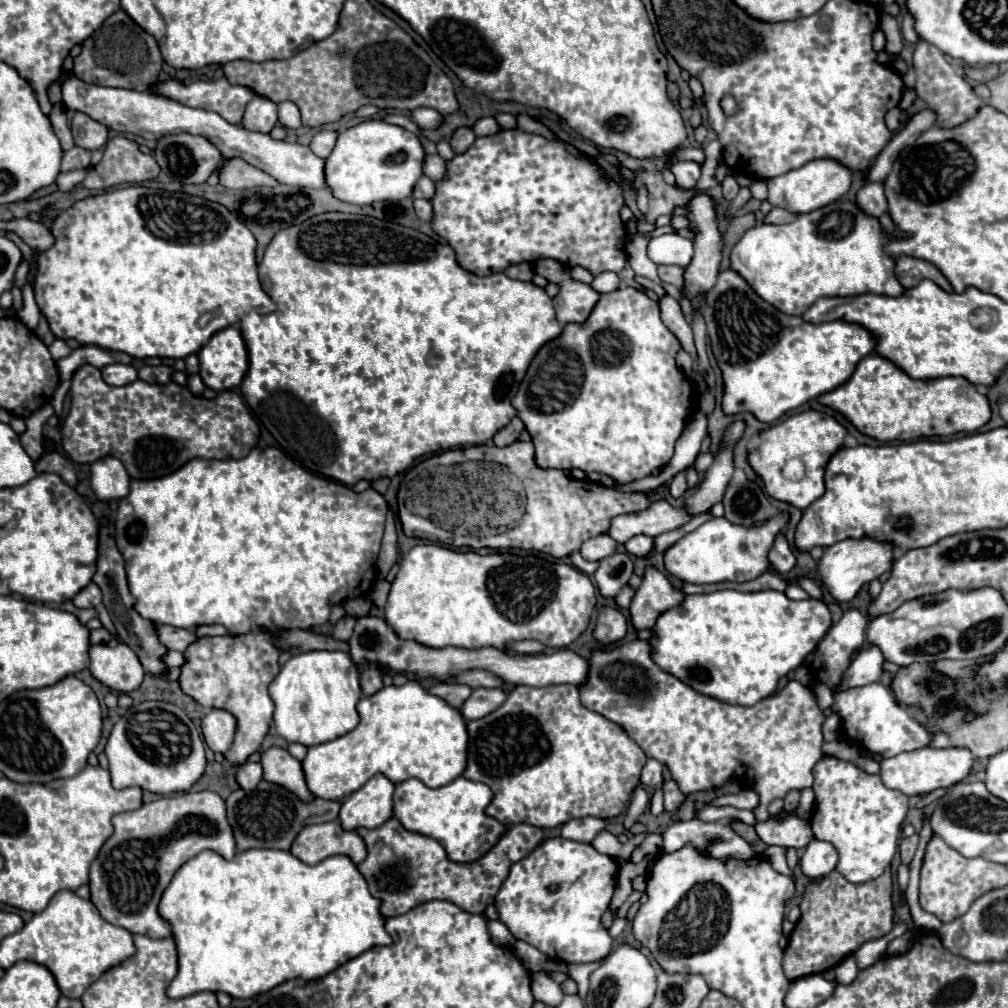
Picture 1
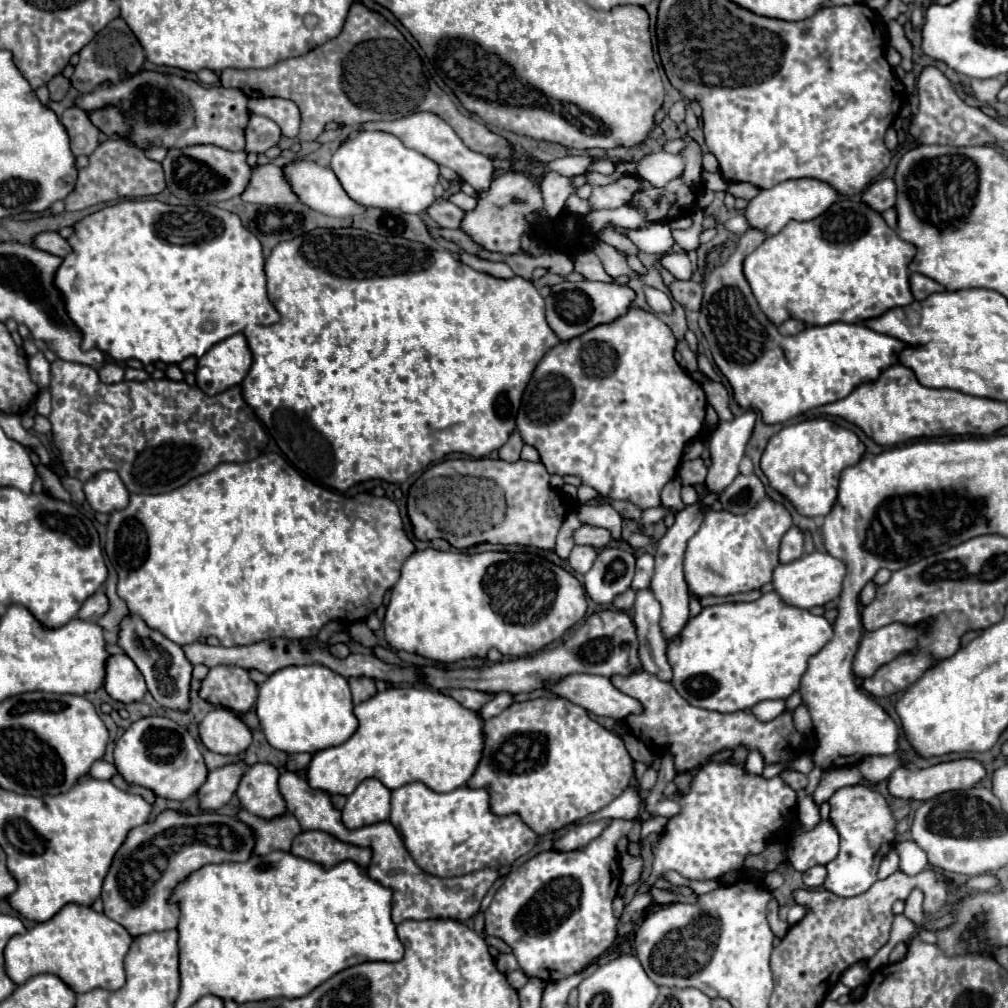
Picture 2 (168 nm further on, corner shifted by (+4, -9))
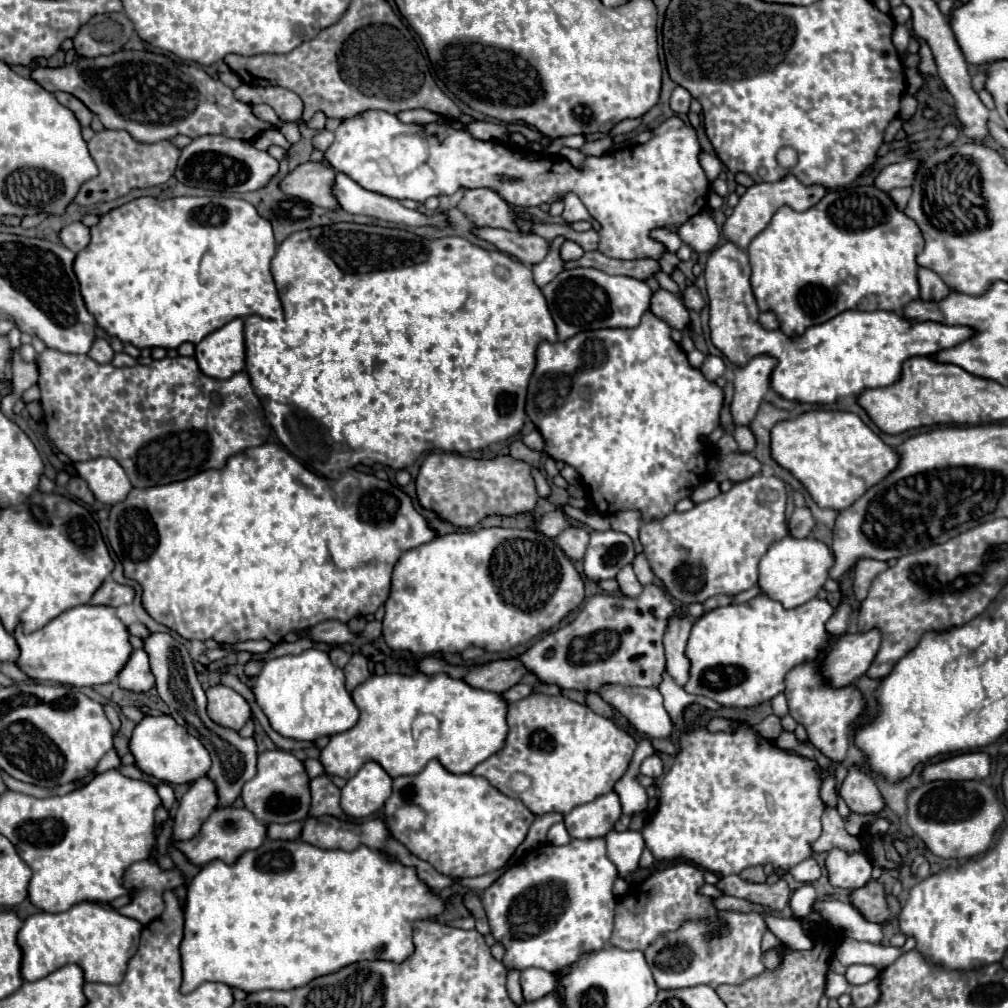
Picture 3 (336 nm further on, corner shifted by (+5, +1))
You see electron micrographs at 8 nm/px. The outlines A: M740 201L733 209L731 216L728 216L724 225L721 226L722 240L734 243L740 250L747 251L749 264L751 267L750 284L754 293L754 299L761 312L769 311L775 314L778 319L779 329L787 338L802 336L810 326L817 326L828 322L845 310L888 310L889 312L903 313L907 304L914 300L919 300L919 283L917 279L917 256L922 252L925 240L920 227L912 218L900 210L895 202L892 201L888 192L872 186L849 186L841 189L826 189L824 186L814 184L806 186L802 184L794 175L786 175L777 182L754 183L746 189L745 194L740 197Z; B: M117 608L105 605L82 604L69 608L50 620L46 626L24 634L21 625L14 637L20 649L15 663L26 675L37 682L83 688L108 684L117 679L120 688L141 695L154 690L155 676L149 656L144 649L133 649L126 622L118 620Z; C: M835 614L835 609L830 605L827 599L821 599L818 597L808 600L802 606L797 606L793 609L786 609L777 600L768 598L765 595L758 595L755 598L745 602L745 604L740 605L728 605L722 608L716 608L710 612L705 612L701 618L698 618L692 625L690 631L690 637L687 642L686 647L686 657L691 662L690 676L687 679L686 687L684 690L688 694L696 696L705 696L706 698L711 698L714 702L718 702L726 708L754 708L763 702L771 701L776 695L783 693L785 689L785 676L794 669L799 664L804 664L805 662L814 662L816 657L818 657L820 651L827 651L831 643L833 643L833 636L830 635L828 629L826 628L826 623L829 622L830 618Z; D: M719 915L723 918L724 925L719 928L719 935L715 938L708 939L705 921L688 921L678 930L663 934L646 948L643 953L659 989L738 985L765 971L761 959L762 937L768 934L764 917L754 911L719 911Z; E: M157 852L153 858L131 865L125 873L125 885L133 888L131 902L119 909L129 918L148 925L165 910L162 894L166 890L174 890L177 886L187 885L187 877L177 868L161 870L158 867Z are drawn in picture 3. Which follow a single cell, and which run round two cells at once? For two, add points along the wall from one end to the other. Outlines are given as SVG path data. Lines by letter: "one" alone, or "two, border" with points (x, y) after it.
A: two, border (827, 189), (816, 203), (803, 211), (782, 205), (749, 242), (747, 250)
B: two, border (133, 649), (117, 674), (117, 678)
C: one
D: one
E: one

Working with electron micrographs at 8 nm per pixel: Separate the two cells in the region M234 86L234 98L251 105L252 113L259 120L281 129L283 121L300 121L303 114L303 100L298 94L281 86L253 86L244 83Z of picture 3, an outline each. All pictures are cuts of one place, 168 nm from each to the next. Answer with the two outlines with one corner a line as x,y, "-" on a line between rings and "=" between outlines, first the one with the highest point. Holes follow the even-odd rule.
244,83
234,86
234,98
245,104
266,104
274,109
282,121
300,121
303,114
303,100
298,94
281,86
253,86
=
256,104
251,105
252,113
256,115
259,120
263,120
263,122
269,123
269,125
273,125
275,129
281,129
283,126
283,121
281,118
278,118
274,109
266,104

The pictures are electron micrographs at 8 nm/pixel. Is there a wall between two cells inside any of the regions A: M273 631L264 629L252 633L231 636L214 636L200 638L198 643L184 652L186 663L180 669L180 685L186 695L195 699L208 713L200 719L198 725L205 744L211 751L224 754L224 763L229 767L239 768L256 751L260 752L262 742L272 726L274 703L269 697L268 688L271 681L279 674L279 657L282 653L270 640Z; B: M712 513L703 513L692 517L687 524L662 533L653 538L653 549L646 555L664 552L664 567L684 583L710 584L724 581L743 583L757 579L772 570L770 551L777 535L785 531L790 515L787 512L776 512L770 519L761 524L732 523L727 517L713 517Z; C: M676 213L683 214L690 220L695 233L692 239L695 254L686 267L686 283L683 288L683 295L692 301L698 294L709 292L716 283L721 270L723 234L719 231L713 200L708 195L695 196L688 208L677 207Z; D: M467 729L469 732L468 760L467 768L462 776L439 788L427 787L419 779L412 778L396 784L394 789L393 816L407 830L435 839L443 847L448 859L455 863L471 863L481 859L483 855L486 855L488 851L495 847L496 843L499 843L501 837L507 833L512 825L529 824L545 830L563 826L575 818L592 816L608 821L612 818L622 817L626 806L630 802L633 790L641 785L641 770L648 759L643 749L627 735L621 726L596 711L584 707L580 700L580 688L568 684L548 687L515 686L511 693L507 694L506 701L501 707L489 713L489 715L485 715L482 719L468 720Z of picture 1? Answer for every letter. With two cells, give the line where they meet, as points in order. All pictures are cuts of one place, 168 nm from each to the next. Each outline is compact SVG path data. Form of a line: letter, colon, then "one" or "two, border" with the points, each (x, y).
A: two, border (209, 709), (211, 707), (224, 708), (237, 720), (233, 740), (224, 754)
B: two, border (712, 517), (687, 532), (665, 552)
C: one
D: two, border (462, 776), (484, 782), (487, 785), (492, 792), (492, 798), (485, 811), (509, 826)

